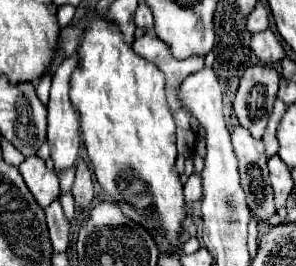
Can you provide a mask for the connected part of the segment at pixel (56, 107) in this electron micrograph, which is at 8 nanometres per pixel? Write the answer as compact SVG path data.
M72 54L64 58L64 62L58 66L58 70L52 76L52 88L50 88L50 102L48 102L48 142L52 148L52 158L54 158L54 170L60 172L64 168L74 166L78 158L78 148L80 148L80 116L74 104L70 102L68 88L70 88L70 74L78 68L80 56Z

